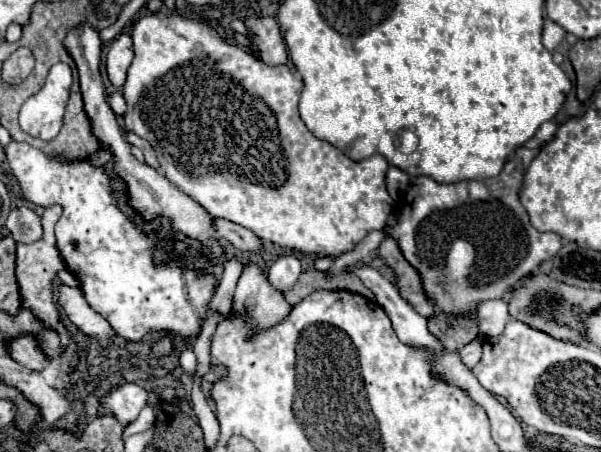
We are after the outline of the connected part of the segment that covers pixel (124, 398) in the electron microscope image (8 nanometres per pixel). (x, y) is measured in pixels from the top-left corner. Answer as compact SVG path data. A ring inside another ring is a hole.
M125 383L105 397L105 405L121 425L129 425L147 405L147 391L135 383Z

